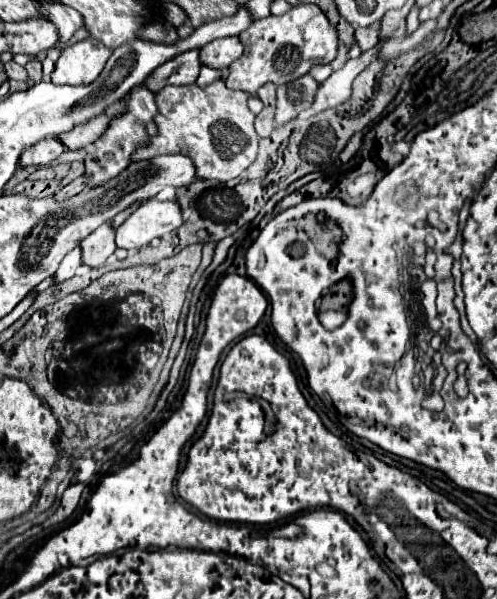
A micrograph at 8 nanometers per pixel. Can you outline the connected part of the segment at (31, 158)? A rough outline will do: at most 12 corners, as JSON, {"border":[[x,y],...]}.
{"border":[[57,138],[41,140],[21,154],[21,166],[53,162],[65,148]]}

